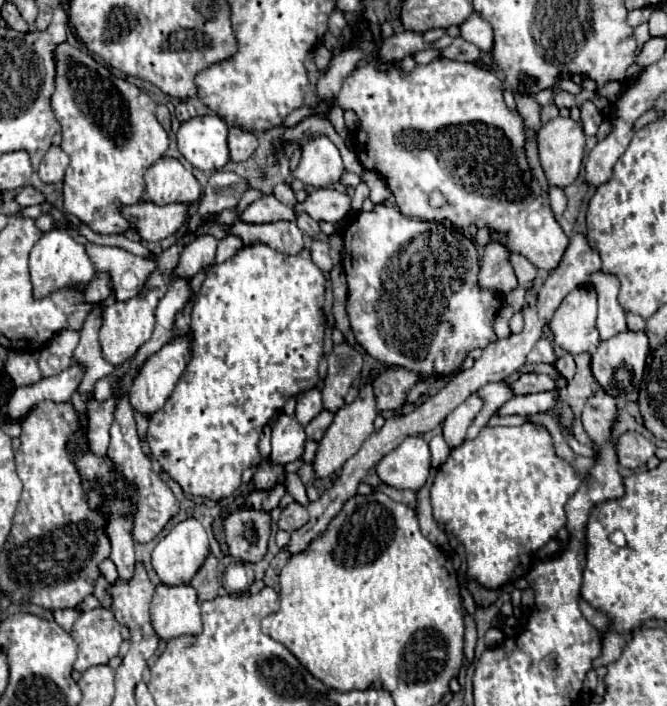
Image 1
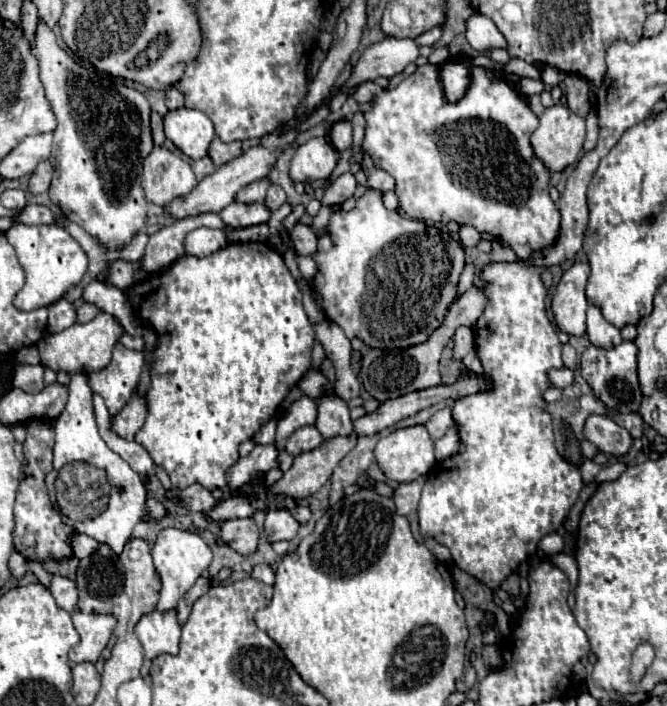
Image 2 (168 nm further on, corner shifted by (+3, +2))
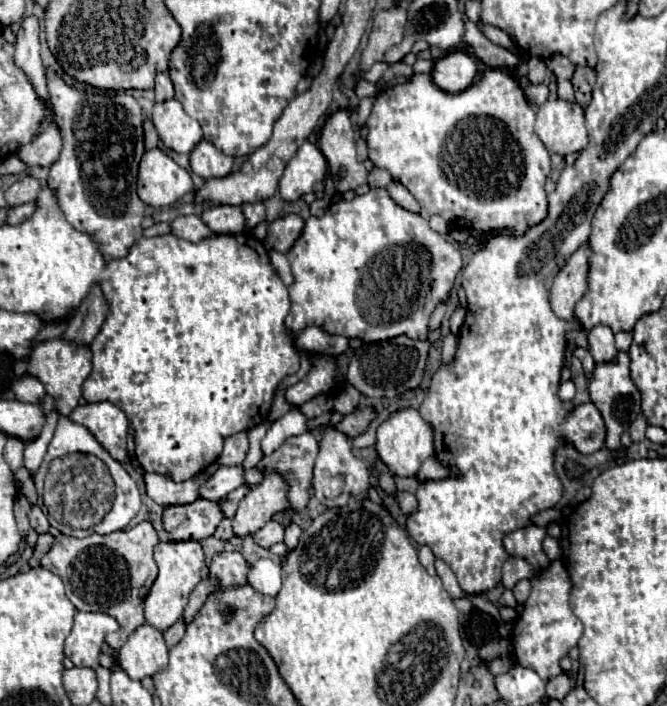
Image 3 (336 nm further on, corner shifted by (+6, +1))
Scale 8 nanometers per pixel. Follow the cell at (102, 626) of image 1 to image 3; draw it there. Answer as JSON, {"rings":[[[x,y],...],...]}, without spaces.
{"rings":[[[77,612],[73,630],[65,640],[65,656],[75,666],[99,666],[99,652],[105,642],[105,634],[119,628],[117,620],[97,612]]]}

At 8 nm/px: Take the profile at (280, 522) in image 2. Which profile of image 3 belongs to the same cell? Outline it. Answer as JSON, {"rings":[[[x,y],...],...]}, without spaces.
{"rings":[[[275,520],[267,522],[261,530],[257,530],[257,532],[253,534],[255,542],[257,542],[261,548],[269,548],[269,546],[273,546],[273,544],[277,544],[277,542],[283,542],[283,536],[285,536],[285,528],[283,528],[279,522],[275,522]]]}

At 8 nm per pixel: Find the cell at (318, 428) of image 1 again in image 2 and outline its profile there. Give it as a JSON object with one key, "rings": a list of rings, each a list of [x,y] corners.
{"rings":[[[308,425],[308,427],[302,427],[298,431],[294,431],[290,437],[288,437],[288,443],[286,443],[286,453],[296,457],[300,453],[306,453],[306,451],[312,451],[316,449],[318,445],[322,445],[322,435],[318,433],[318,429],[314,425]]]}

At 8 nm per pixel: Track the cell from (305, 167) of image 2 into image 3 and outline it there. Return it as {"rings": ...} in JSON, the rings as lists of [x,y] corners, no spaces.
{"rings":[[[305,142],[297,154],[287,162],[279,180],[279,192],[283,200],[291,202],[309,194],[315,182],[321,182],[327,174],[327,160],[313,142]]]}

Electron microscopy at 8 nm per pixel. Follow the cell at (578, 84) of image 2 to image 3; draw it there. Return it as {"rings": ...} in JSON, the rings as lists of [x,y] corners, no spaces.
{"rings":[[[553,56],[549,58],[547,62],[547,68],[557,76],[557,88],[559,88],[559,98],[561,100],[567,100],[567,102],[575,102],[575,90],[573,90],[573,72],[575,72],[575,66],[563,58],[563,56]]]}

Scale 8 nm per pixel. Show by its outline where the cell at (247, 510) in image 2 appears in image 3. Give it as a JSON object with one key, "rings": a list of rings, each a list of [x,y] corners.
{"rings":[[[195,500],[185,506],[167,506],[163,514],[163,526],[169,532],[171,540],[195,538],[203,540],[213,536],[219,522],[225,518],[219,502]]]}

